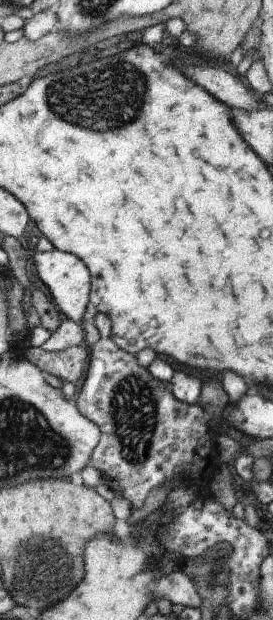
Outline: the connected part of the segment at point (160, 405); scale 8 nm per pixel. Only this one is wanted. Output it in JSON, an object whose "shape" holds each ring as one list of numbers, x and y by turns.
{"shape":[[94,315,94,326,98,329,99,338,89,345,88,369,74,399,76,409,100,430,99,443,92,449,88,463,98,469,114,496,124,497,133,509,139,509,155,485,160,485,174,476,184,475,184,479,200,477,200,467,214,467,214,441,204,411,198,405,186,405,182,401,176,401,166,389,166,385,156,381,146,368,136,362,134,354,126,353,110,339,111,323,106,315]]}

